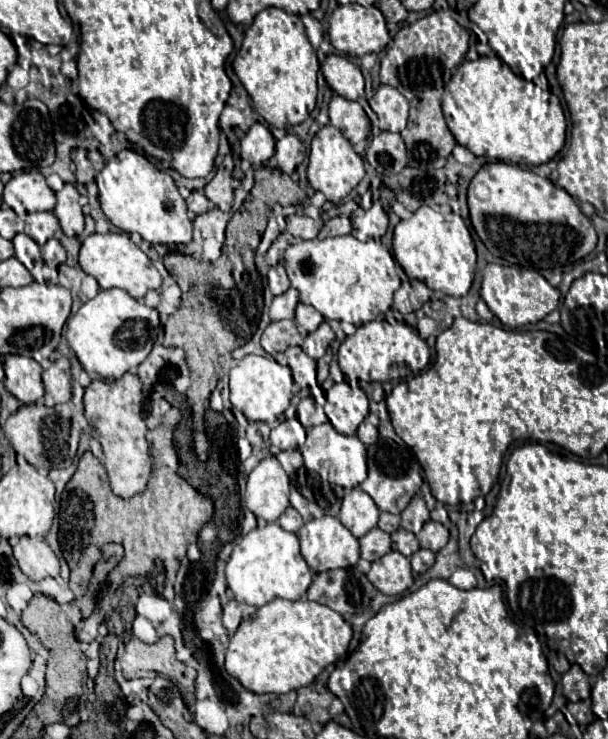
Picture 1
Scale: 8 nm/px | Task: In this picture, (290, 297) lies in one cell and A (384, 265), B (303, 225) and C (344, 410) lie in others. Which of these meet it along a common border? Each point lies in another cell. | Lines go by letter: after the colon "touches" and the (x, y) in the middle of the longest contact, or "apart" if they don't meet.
A: touches (297, 292)
B: apart
C: apart

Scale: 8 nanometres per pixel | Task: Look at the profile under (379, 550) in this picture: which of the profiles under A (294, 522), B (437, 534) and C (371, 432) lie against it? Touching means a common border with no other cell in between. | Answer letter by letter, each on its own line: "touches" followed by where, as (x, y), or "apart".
A: apart
B: apart
C: apart

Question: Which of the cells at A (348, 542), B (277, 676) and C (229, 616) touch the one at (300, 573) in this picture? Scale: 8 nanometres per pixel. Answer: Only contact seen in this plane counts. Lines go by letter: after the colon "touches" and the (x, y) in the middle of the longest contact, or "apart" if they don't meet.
A: touches (302, 556)
B: touches (282, 599)
C: touches (246, 603)

